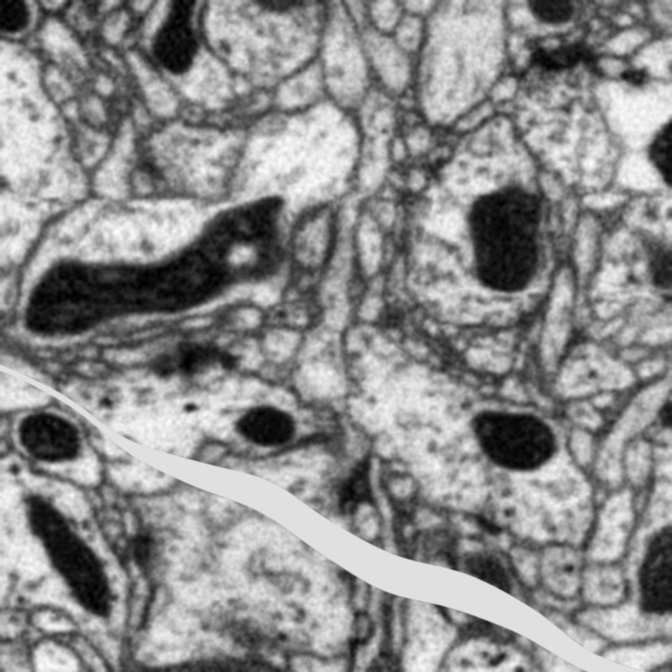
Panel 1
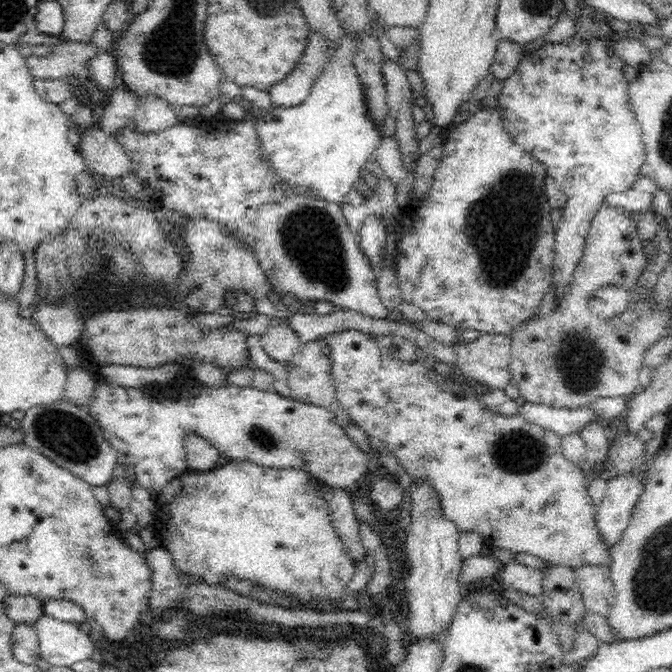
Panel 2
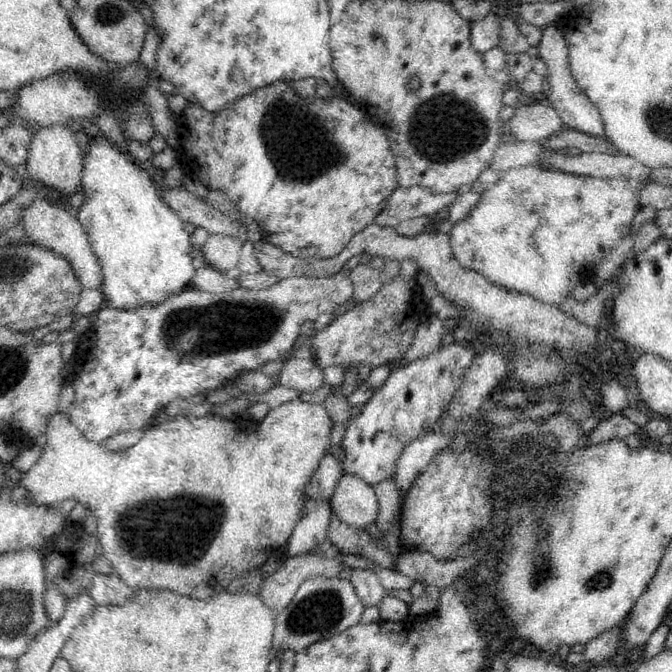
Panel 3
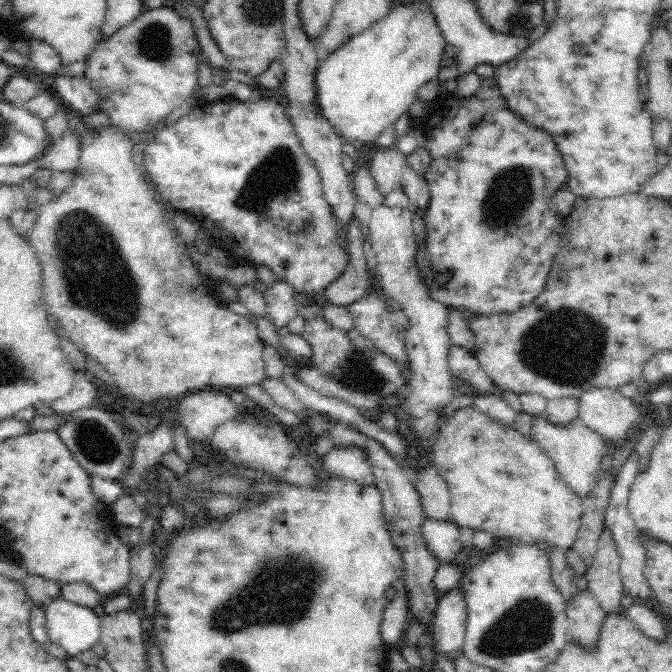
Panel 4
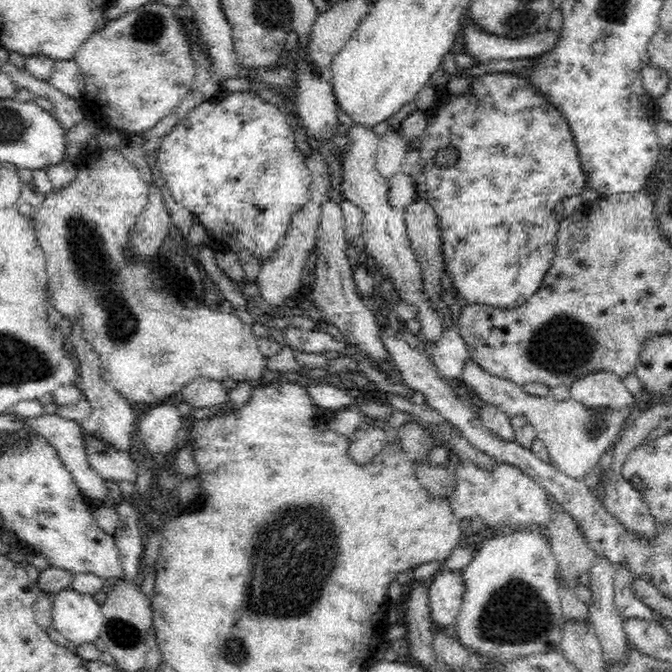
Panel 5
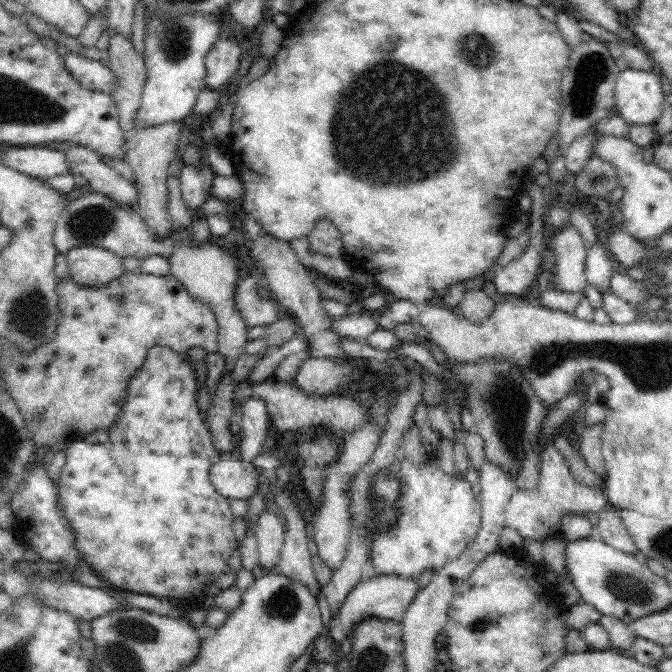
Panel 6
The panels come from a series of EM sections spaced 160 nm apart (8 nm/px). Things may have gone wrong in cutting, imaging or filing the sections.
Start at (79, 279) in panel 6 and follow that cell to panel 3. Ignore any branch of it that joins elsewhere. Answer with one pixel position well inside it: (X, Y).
(534, 123)

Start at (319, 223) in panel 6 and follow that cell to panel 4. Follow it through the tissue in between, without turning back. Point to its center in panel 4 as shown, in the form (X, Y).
(350, 463)

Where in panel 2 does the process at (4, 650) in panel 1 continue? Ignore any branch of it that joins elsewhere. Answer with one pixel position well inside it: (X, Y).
(25, 648)

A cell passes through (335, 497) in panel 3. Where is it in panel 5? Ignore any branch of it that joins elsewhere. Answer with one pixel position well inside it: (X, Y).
(200, 394)

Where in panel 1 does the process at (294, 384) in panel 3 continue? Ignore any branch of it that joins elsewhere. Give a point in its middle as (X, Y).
(279, 345)

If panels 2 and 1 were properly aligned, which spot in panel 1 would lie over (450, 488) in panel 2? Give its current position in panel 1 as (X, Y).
(455, 477)

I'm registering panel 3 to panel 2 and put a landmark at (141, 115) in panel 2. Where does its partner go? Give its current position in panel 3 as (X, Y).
(48, 419)

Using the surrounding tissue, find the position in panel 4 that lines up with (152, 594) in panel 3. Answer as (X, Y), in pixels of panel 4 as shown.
(29, 276)

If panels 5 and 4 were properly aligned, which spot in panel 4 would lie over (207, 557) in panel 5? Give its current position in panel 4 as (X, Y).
(204, 558)

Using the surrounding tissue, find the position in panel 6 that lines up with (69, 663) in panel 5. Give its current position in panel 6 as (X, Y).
(656, 42)

